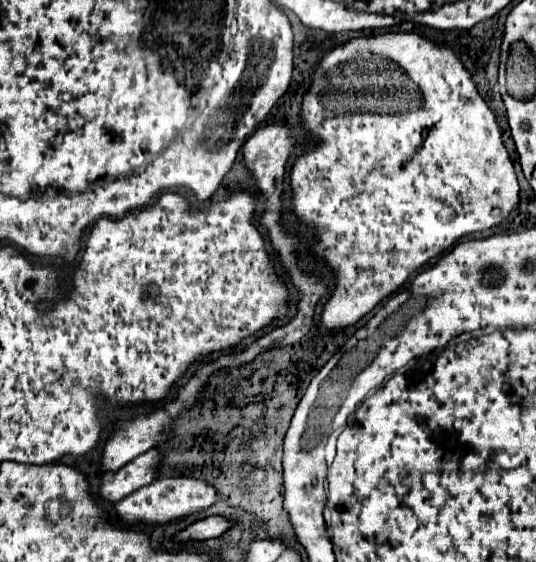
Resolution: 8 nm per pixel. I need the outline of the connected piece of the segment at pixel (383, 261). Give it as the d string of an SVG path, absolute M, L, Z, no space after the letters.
M383 34L383 36L371 36L371 38L355 38L349 40L343 46L333 48L331 52L323 54L323 60L319 62L315 74L313 74L313 86L303 98L303 114L301 114L305 128L315 136L315 140L321 138L321 144L315 142L311 150L301 156L291 172L291 186L293 186L293 208L299 220L307 222L311 228L315 228L319 242L313 246L313 254L319 258L325 258L329 268L335 274L335 286L331 292L331 298L327 302L323 314L321 314L321 324L319 324L319 334L335 330L335 328L345 328L355 324L361 316L371 312L383 298L391 296L397 292L421 266L425 266L429 260L438 257L441 252L451 248L461 236L473 234L473 232L483 232L499 224L503 218L509 216L509 212L517 206L519 202L519 184L517 176L513 170L513 162L503 146L501 138L501 128L495 120L495 114L487 106L487 102L481 98L477 92L471 74L465 70L461 60L455 56L453 50L445 46L437 46L419 34Z

